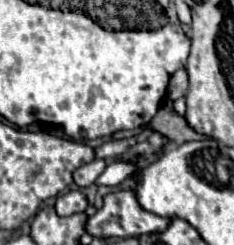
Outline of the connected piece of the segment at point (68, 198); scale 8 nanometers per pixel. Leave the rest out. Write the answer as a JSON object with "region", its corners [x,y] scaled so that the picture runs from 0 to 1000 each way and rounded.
{"region":[[[291,780],[239,812],[231,845],[256,886],[316,878],[316,869],[350,869],[376,845],[376,812],[342,780]]]}

